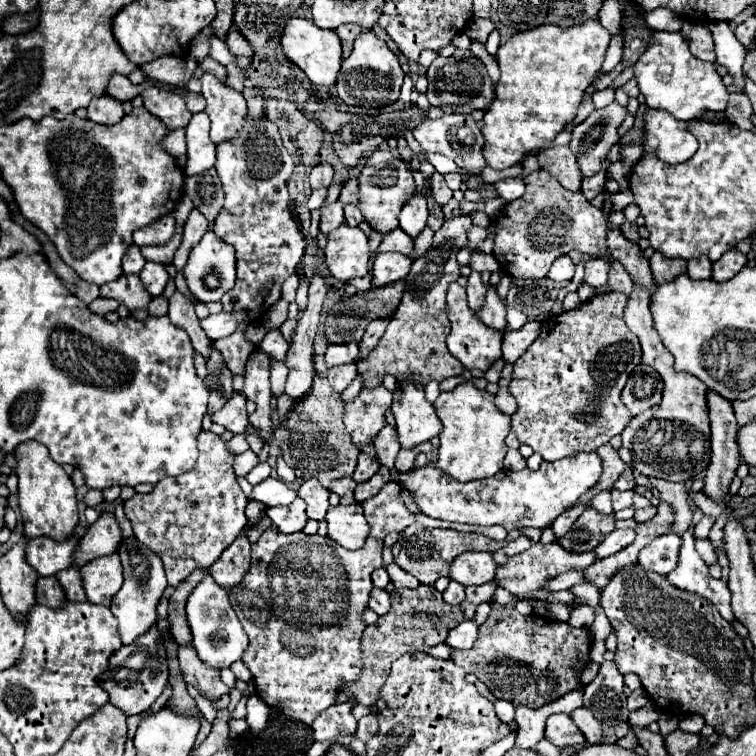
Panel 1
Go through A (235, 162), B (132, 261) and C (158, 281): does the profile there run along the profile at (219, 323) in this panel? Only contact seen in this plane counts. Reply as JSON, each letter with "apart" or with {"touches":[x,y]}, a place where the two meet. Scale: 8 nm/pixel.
{"A":{"touches":[236,326]},"B":"apart","C":"apart"}

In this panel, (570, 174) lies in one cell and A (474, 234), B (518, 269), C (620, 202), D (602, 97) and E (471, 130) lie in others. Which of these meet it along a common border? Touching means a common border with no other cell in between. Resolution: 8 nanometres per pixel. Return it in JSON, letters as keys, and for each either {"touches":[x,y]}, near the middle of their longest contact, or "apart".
{"A":"apart","B":{"touches":[559,181]},"C":"apart","D":"apart","E":"apart"}

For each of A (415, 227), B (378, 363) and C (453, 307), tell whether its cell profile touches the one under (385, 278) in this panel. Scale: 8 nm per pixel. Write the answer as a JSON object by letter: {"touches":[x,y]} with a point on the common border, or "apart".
{"A":"apart","B":{"touches":[409,269]},"C":"apart"}

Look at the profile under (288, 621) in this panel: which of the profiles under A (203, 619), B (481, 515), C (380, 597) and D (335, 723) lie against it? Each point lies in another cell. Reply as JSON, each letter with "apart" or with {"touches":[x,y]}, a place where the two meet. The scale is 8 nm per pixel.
{"A":{"touches":[239,622]},"B":{"touches":[426,515]},"C":{"touches":[368,597]},"D":{"touches":[322,712]}}

